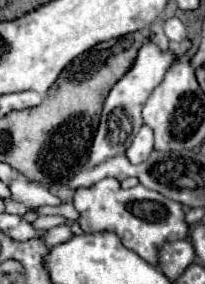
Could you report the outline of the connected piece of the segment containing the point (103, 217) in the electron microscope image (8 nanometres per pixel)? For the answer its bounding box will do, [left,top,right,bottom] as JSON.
[74,177,188,265]

